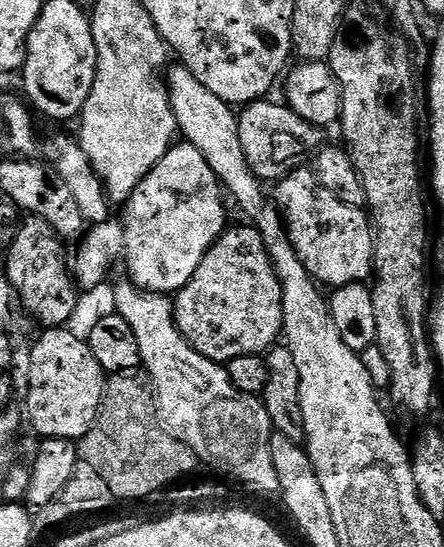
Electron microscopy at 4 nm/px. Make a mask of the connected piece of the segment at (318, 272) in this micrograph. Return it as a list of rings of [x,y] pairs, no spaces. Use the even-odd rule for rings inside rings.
[[[300,169],[274,184],[273,202],[279,208],[297,257],[316,283],[327,289],[367,283],[375,269],[375,233],[368,212],[337,201],[324,191],[314,170]]]

